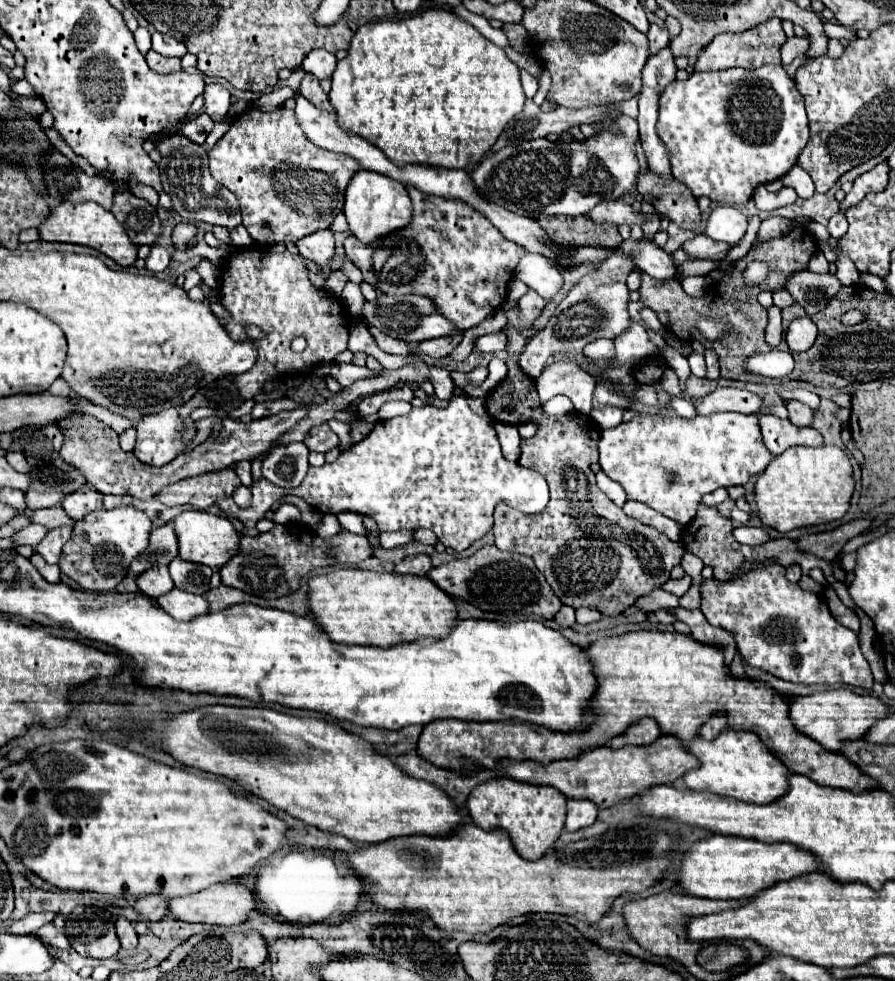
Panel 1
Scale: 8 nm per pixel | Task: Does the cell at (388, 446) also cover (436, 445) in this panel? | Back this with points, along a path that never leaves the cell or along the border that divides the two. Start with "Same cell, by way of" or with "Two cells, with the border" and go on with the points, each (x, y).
Same cell, by way of (412, 442)

